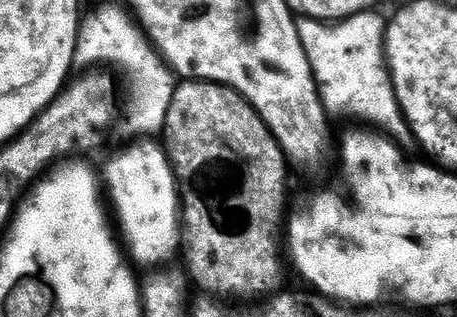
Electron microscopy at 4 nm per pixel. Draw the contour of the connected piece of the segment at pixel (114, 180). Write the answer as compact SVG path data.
M139 142L135 148L121 152L109 164L109 184L113 187L113 196L117 199L117 216L121 219L121 228L125 231L124 243L129 243L128 251L141 264L153 264L156 260L165 260L179 248L182 229L179 227L179 197L177 179L173 177L173 166L165 155L160 143Z

